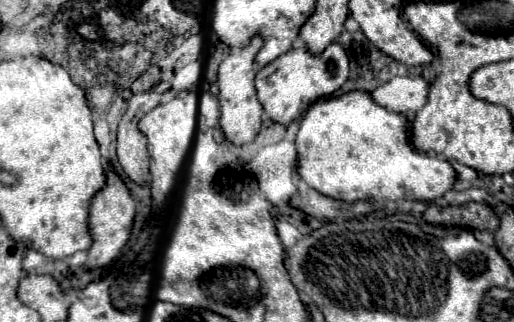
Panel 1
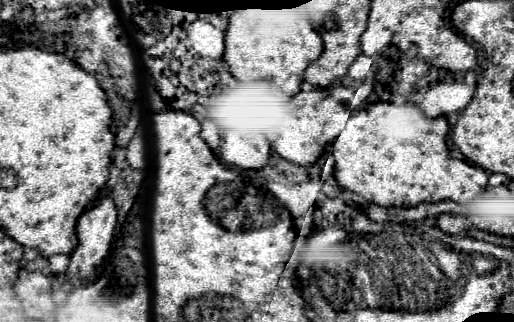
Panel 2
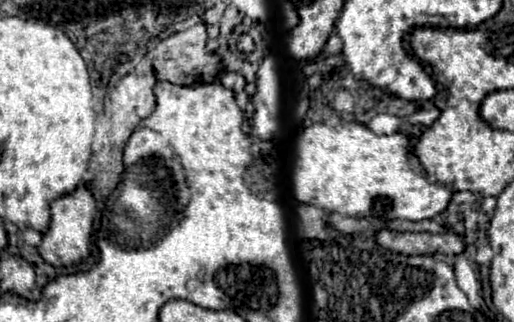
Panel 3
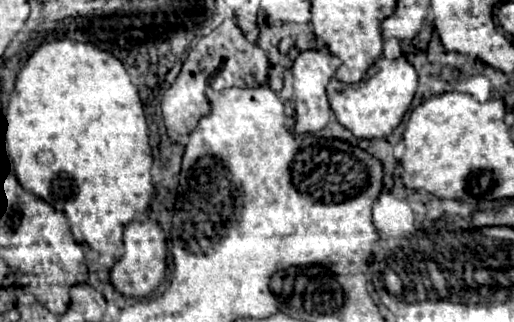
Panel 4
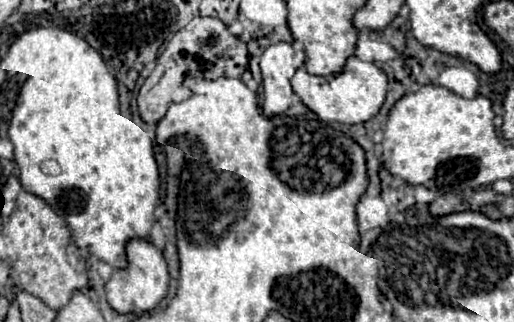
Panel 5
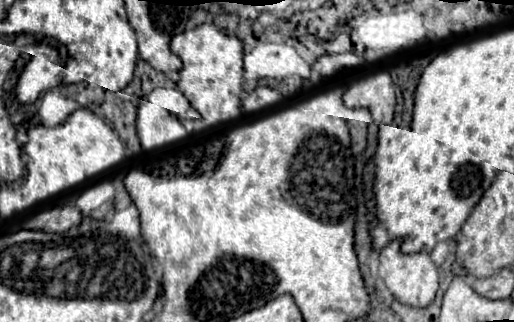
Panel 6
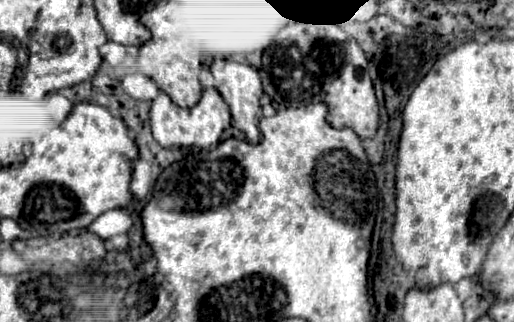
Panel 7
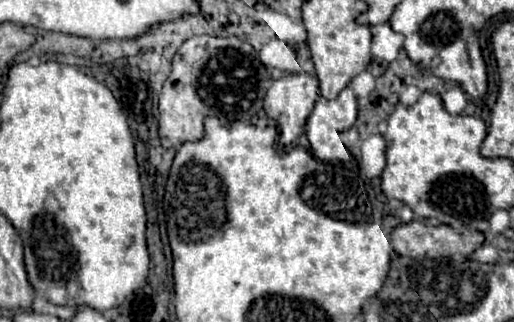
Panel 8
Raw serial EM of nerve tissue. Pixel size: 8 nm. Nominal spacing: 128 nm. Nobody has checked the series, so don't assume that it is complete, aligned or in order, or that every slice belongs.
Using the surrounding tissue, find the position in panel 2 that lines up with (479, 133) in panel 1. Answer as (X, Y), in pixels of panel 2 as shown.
(505, 139)

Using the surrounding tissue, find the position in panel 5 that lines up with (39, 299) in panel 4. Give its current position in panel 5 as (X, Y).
(31, 299)

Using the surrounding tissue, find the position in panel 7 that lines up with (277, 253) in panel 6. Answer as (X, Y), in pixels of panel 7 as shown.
(304, 272)

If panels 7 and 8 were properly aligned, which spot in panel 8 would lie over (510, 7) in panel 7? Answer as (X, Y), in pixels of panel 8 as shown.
(20, 27)

